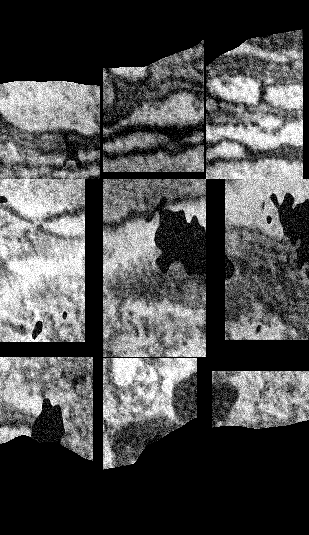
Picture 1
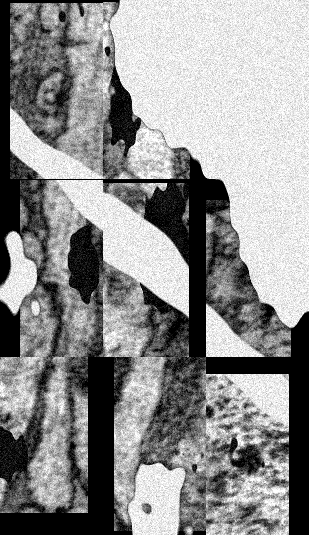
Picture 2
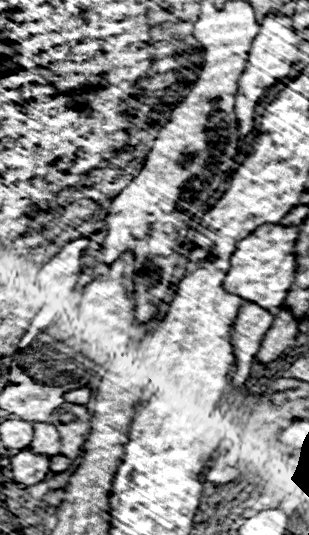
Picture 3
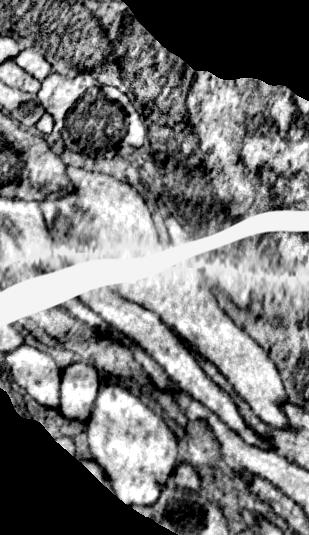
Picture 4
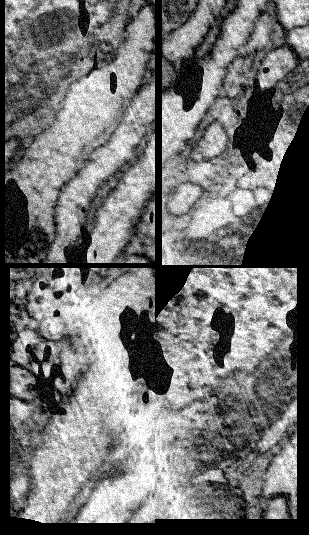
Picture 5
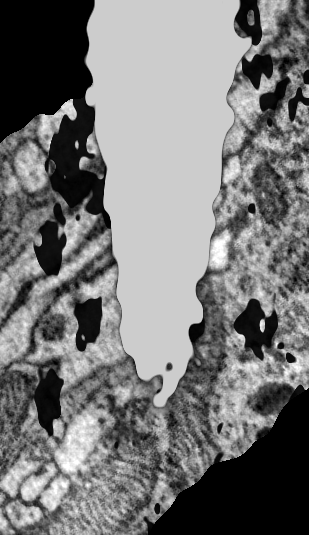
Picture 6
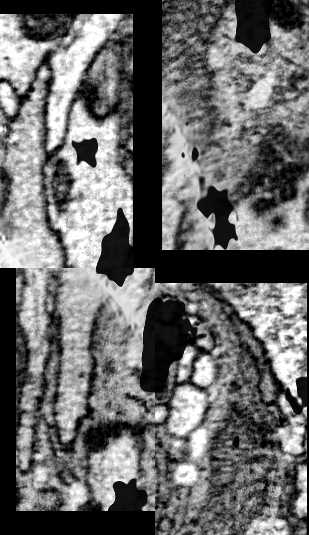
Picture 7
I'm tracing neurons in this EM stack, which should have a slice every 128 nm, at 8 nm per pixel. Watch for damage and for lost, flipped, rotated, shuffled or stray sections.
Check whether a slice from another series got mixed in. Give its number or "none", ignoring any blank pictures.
none

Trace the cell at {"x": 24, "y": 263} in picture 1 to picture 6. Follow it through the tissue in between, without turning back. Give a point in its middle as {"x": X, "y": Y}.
{"x": 214, "y": 255}

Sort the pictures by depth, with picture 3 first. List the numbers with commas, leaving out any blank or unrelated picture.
3, 2, 5, 4, 6, 1, 7

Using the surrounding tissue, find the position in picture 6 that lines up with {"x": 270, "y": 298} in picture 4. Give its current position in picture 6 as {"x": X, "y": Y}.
{"x": 240, "y": 253}

